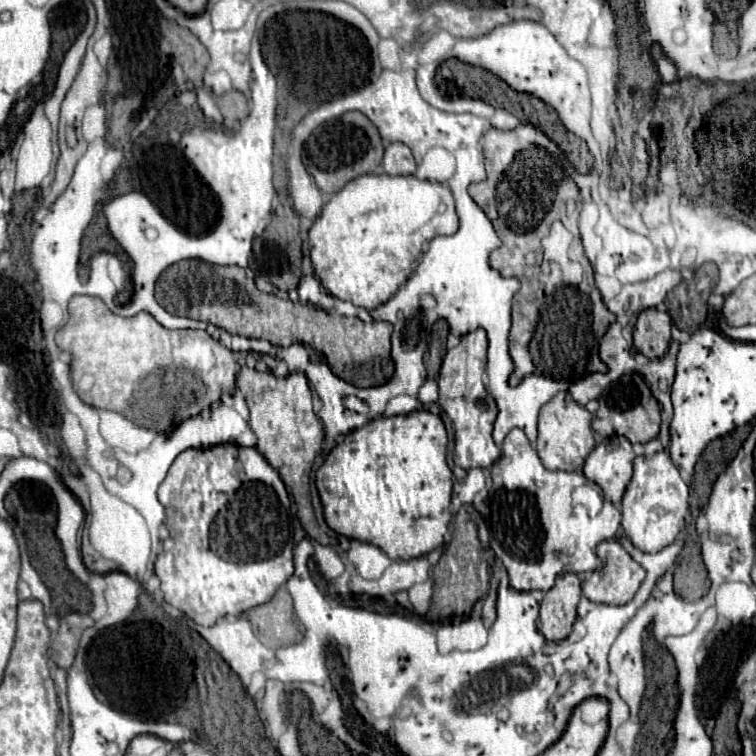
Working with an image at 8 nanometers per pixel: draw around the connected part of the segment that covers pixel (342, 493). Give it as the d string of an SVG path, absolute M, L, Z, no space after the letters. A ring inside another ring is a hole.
M413 411L413 413L405 413L405 415L395 415L395 417L377 417L373 421L369 421L367 425L351 431L339 445L335 445L331 449L331 453L327 455L327 459L323 461L323 465L317 469L317 491L321 497L321 505L323 505L323 515L327 525L347 537L347 539L357 539L357 541L365 541L371 543L375 547L379 547L381 551L385 551L391 559L415 559L415 557L423 557L427 553L431 553L433 549L441 547L445 541L445 533L447 533L447 523L451 521L451 511L449 511L449 501L451 501L451 489L455 483L455 477L445 461L445 453L447 453L447 431L445 425L441 421L439 415L433 415L431 411Z

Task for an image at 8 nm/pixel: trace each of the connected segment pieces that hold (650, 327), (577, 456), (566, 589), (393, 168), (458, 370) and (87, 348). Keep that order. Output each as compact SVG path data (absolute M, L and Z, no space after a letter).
M645 309L639 313L633 329L633 345L647 359L661 357L671 339L671 317L657 309Z
M567 391L557 393L547 405L539 411L539 435L535 441L535 451L545 469L559 469L559 471L579 471L595 447L595 437L591 429L593 415L581 407Z
M563 573L541 601L541 633L547 641L561 641L571 633L577 617L581 583L575 573Z
M391 143L385 149L383 169L387 175L413 175L417 165L413 159L413 153L403 143Z
M475 329L461 337L461 343L447 351L441 373L439 373L439 405L455 425L455 465L463 469L473 467L489 467L495 459L499 459L501 451L495 447L491 439L493 421L495 421L495 405L493 413L487 403L487 393L483 385L485 373L485 353L487 353L487 335L483 329Z
M77 295L71 299L69 315L67 325L57 331L55 339L57 345L73 357L71 379L77 395L97 409L109 409L121 415L131 413L137 383L155 369L163 369L173 363L171 331L161 327L145 311L133 317L119 317L111 313L101 299L91 295Z

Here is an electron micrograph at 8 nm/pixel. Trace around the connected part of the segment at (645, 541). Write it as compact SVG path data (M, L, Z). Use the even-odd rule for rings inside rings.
M665 451L633 461L633 479L623 497L623 529L631 543L643 553L657 553L671 545L685 525L689 511L689 485L681 479L677 465Z

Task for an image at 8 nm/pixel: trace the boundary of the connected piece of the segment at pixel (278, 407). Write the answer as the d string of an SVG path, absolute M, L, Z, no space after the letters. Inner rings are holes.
M243 365L237 377L237 387L245 393L251 411L249 425L257 437L255 449L271 463L271 467L275 467L275 471L281 475L287 489L293 493L293 499L297 503L297 515L307 535L313 541L327 543L325 533L319 529L315 521L311 495L309 495L309 473L315 455L323 443L323 423L313 413L313 405L311 405L313 397L311 397L307 377L303 373L291 373L287 379L277 381L271 373L257 373L255 369Z

